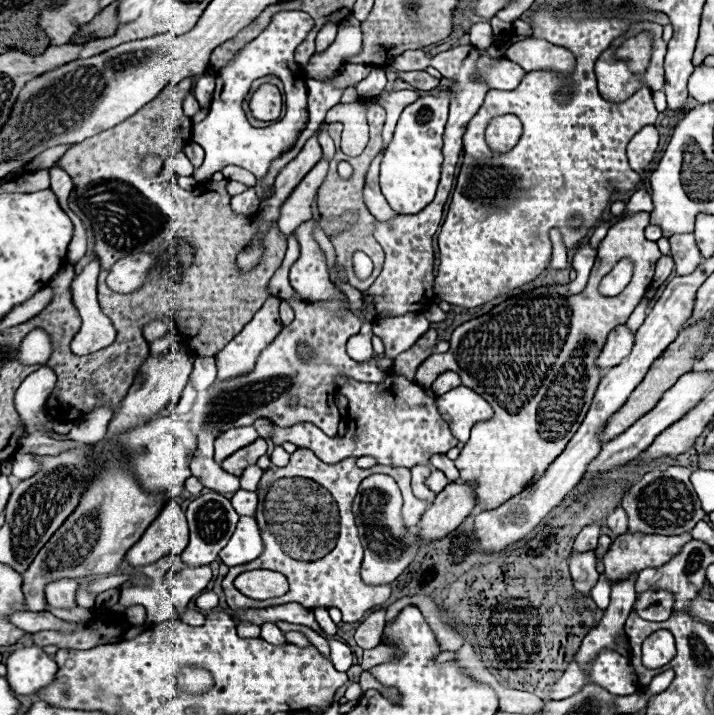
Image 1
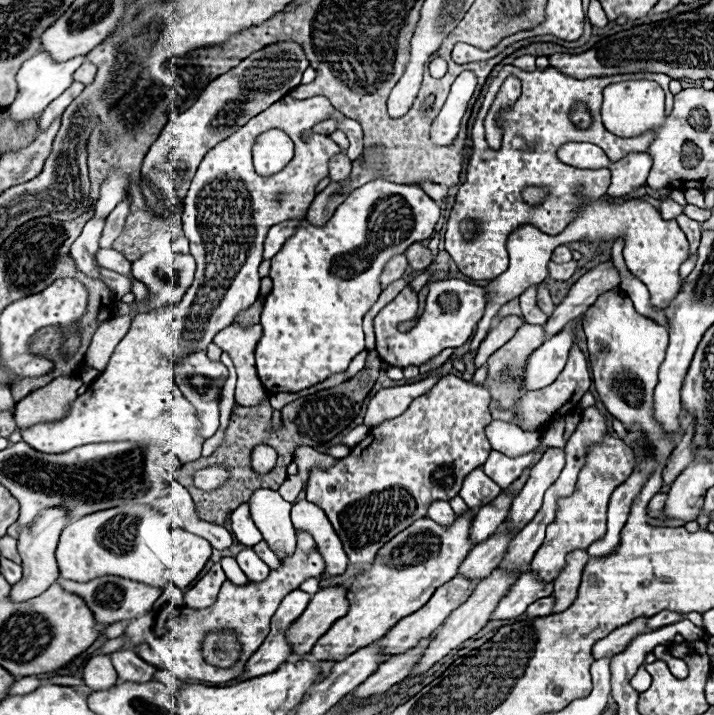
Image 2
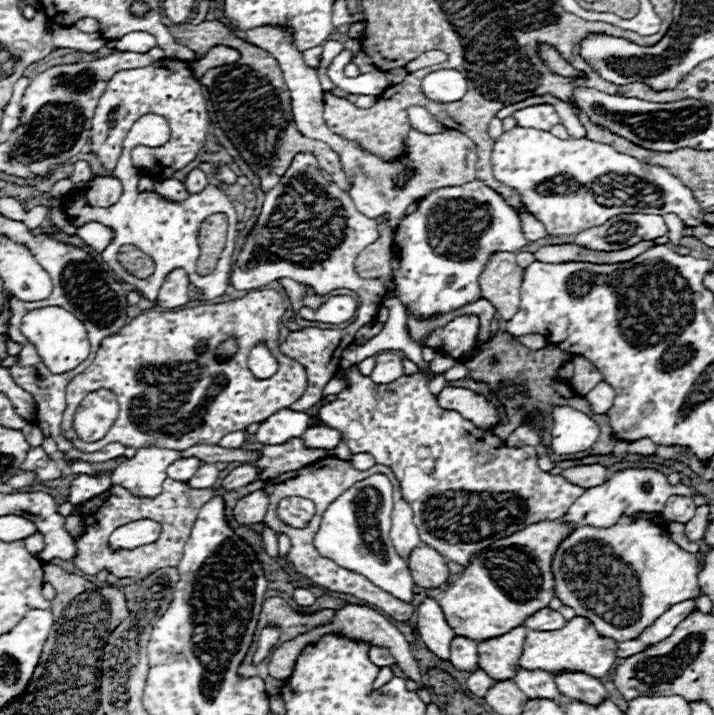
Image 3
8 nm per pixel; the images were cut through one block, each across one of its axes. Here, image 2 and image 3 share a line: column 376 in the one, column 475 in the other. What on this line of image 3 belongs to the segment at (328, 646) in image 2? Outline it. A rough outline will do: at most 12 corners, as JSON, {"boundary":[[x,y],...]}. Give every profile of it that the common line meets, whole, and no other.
{"boundary":[[540,520],[474,554],[440,598],[452,630],[502,636],[554,598],[574,528]]}

